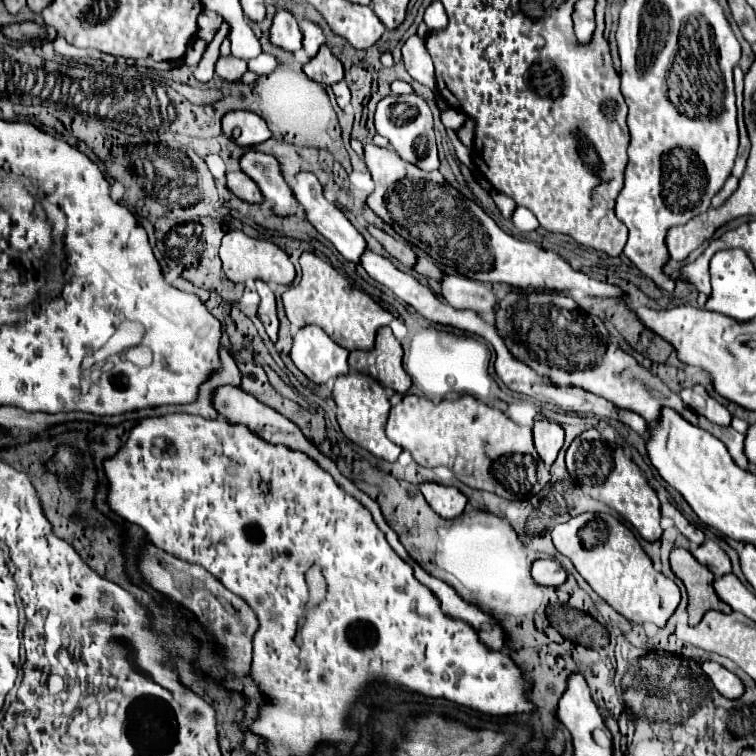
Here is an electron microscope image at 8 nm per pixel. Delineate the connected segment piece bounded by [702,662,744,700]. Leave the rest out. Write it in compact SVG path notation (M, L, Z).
M704 662L702 670L708 674L708 678L714 682L714 686L718 688L718 692L724 698L736 700L736 698L740 698L744 694L742 680L736 674L732 674L730 670L726 670L724 666L720 666L716 662Z

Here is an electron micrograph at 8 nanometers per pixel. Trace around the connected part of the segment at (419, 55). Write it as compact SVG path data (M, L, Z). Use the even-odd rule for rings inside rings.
M410 36L406 40L406 44L402 46L402 58L404 58L406 72L414 80L428 86L430 90L436 90L434 66L432 66L432 58L424 46L424 40L420 40L418 36Z

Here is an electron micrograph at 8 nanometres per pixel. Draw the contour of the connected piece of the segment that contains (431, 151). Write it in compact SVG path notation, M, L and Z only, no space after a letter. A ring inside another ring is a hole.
M390 94L382 98L374 114L374 126L378 134L390 140L392 148L398 152L402 160L412 162L422 170L436 170L440 166L436 140L434 140L434 128L432 128L432 110L428 102L422 100L418 94L410 94L410 96Z

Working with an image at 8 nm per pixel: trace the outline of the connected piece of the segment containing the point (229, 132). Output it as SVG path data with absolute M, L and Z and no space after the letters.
M232 110L222 116L222 132L240 146L256 146L272 136L258 114L240 110Z

